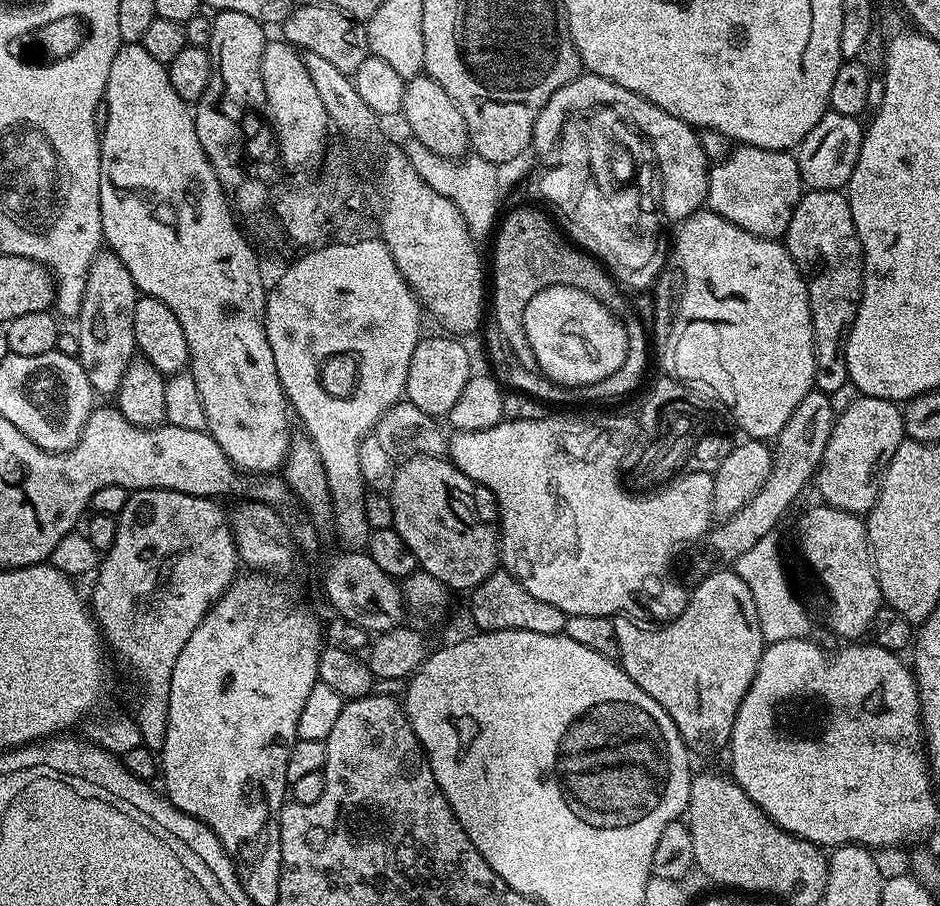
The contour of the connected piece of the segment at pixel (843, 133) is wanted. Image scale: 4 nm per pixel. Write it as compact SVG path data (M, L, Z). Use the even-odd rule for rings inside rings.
M831 110L806 134L794 155L800 171L800 183L805 189L813 192L835 192L843 189L848 183L854 166L860 160L860 147L864 141L864 128L861 121L854 116L838 114Z

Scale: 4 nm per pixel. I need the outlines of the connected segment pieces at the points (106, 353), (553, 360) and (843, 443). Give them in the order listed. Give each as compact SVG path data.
M111 250L96 255L86 280L86 290L80 303L80 352L78 359L90 386L97 397L115 397L122 384L123 375L137 355L134 338L134 306L138 289L130 270Z
M550 286L546 290L538 290L538 294L530 298L524 311L524 329L534 350L537 369L565 388L585 387L602 382L610 378L610 374L614 374L614 370L618 370L622 362L626 362L628 339L623 322L605 304L590 298L590 294L574 286Z
M862 395L855 399L839 409L814 484L820 487L819 499L823 503L838 510L867 514L876 505L880 481L884 479L890 458L894 458L894 450L906 438L904 413L901 405L891 400Z

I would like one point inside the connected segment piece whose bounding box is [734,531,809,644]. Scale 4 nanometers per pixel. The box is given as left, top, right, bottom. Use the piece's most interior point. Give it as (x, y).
(781, 614)

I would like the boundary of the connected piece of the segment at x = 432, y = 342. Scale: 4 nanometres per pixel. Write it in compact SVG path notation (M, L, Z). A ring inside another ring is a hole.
M448 334L443 335L425 335L418 342L418 346L414 346L404 387L404 396L411 404L437 418L447 417L454 402L458 402L458 394L462 394L466 382L474 374L472 360L468 357L467 350L456 341L459 339Z

